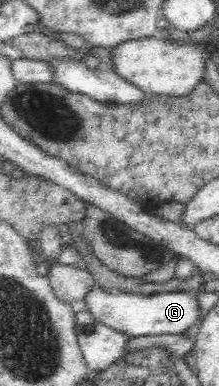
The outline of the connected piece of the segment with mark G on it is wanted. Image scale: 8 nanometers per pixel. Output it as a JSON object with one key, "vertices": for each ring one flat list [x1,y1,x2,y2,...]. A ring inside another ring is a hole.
{"vertices":[[95,286,85,294,86,310,93,318,108,328,127,334,130,338,137,336,153,336,159,334,182,334,196,329,201,321,201,310,193,292,175,291,159,292,159,294,143,294,122,292,117,289,104,290]]}

